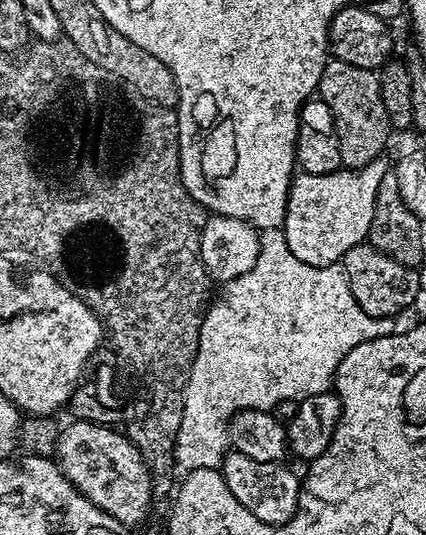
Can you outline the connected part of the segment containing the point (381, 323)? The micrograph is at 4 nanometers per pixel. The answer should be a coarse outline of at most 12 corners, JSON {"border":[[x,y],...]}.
{"border":[[263,230],[205,308],[174,450],[223,466],[225,419],[329,392],[398,329],[343,264]]}

